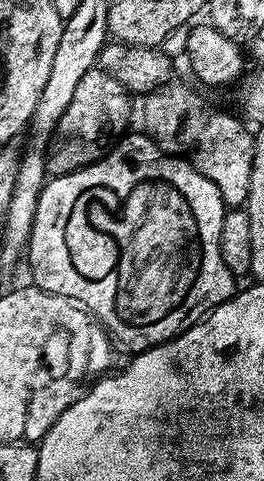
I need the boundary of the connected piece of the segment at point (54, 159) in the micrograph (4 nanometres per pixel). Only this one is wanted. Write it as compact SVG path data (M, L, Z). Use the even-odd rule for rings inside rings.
M96 66L87 74L83 74L83 79L79 81L79 86L71 97L71 104L67 106L67 110L63 110L63 118L57 124L56 133L47 152L48 171L53 174L74 172L76 168L86 168L89 164L100 160L118 140L126 135L125 127L129 124L129 100L131 100L129 91L119 82L115 82L111 74L101 71Z

